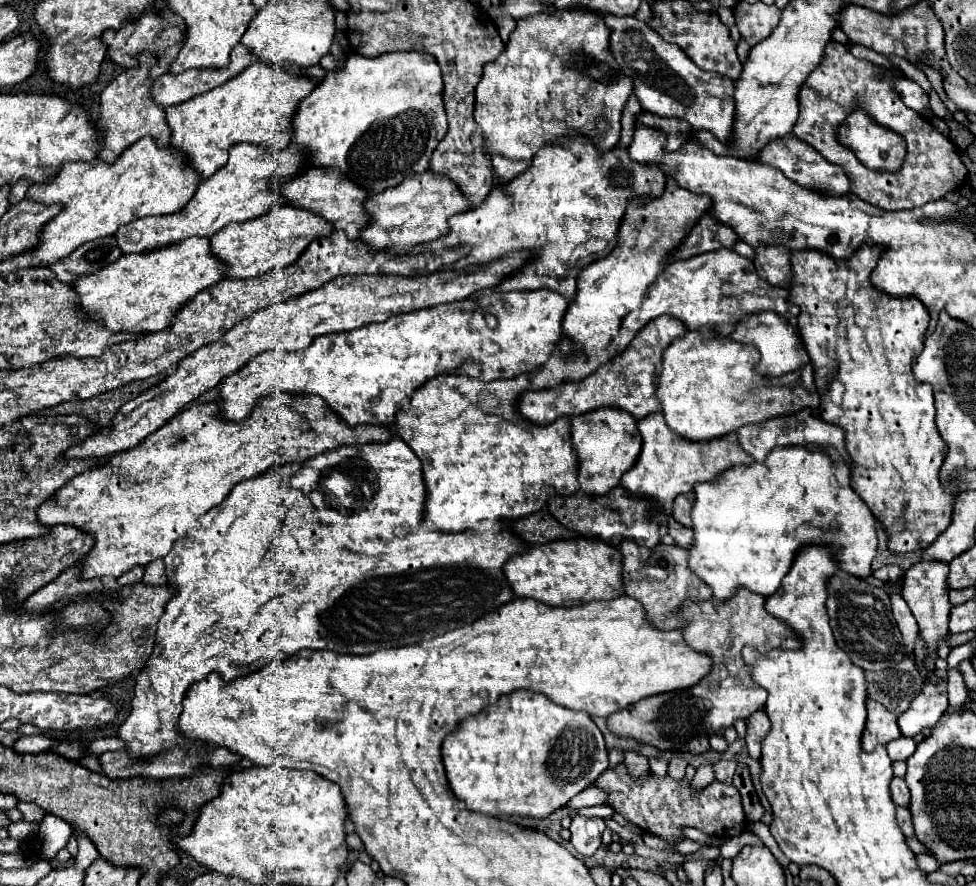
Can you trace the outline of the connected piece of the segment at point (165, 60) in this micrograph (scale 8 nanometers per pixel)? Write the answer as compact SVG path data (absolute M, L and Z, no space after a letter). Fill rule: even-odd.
M142 13L134 23L126 23L122 25L122 29L114 31L114 29L108 29L102 33L102 41L106 43L108 47L108 57L118 63L118 65L124 65L124 67L132 67L136 65L136 57L144 51L152 53L156 59L158 59L158 65L154 65L150 69L150 79L156 79L160 75L164 75L172 63L172 59L178 55L180 47L182 47L182 41L184 41L184 31L182 31L182 23L178 17L174 17L172 13L166 15L166 27L164 27L164 19L158 17L158 13Z

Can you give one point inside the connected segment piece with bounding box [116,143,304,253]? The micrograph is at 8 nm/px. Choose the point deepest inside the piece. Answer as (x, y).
(249, 183)

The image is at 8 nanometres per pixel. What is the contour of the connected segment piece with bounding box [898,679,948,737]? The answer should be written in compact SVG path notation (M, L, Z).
M946 679L940 685L926 683L922 693L910 703L910 709L898 717L904 737L914 737L924 729L932 729L948 707Z

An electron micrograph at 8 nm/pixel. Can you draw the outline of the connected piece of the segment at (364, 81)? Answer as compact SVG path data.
M398 51L374 59L350 55L342 69L330 71L326 79L300 101L292 119L292 145L304 149L308 165L336 167L346 179L368 191L368 195L378 195L402 183L406 177L428 169L432 151L448 131L442 89L440 67L428 53Z

